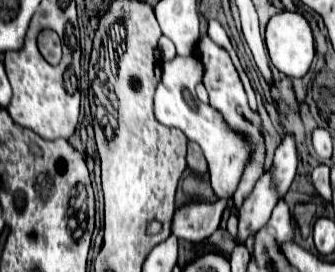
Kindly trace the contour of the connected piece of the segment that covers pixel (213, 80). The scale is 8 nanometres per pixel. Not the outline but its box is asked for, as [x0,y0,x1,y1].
[197,38,265,206]

